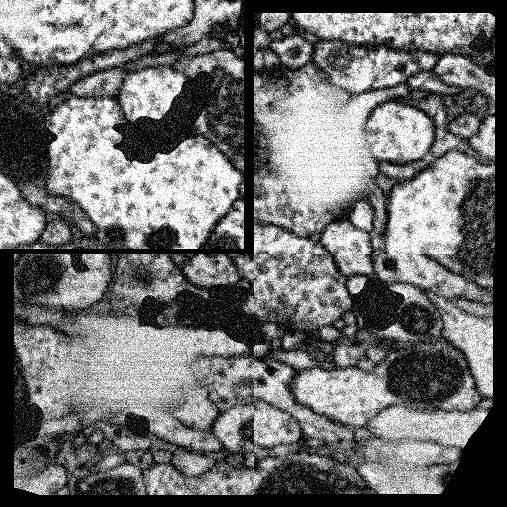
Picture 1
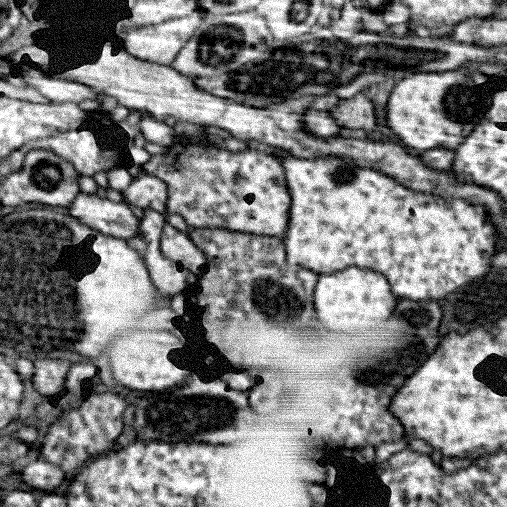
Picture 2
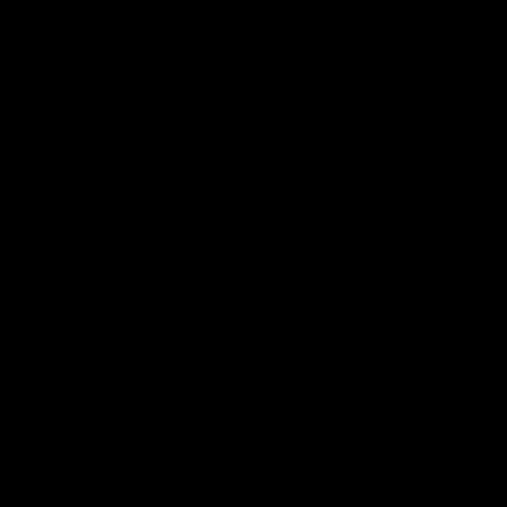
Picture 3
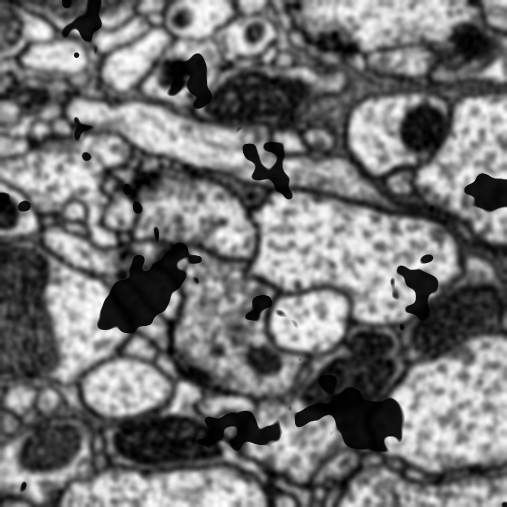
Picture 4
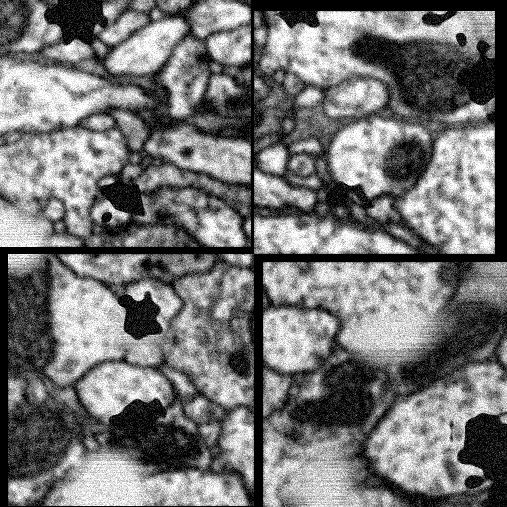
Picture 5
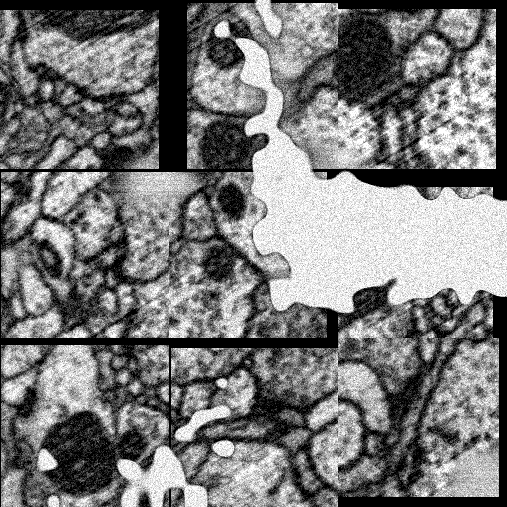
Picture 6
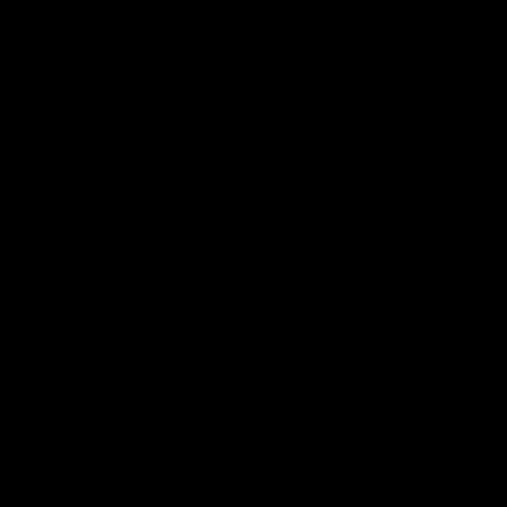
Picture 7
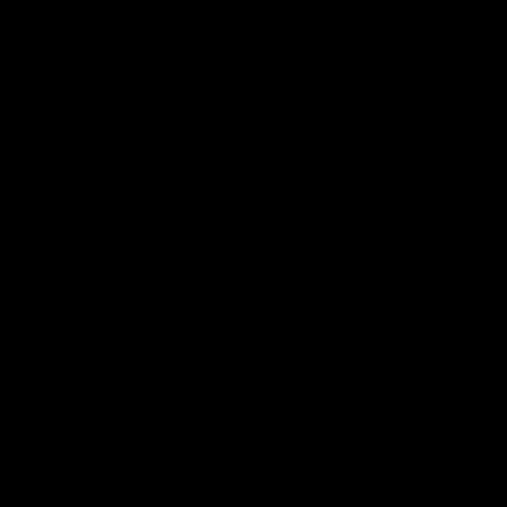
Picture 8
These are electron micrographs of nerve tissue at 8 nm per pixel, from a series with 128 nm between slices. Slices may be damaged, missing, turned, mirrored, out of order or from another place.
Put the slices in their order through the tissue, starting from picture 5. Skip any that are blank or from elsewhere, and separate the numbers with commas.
5, 4, 2, 1, 6

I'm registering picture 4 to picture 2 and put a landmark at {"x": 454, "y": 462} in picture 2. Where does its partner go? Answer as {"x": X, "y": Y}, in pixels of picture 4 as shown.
{"x": 418, "y": 483}

